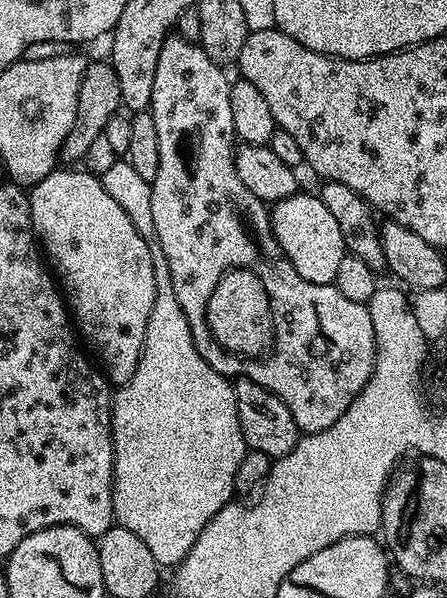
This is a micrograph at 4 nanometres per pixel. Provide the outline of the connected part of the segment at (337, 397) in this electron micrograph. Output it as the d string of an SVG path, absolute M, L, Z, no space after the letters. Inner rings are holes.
M168 37L160 49L160 61L156 61L156 81L152 81L152 97L148 108L156 121L156 134L160 140L160 169L156 169L156 177L150 185L152 189L152 225L156 225L156 239L160 241L160 249L164 249L164 257L168 257L168 273L172 277L172 290L176 293L176 301L180 301L180 309L184 309L184 317L188 317L188 329L192 331L192 337L196 343L196 353L200 353L200 357L204 357L204 361L208 361L208 365L212 365L212 369L216 369L216 373L220 373L225 379L233 381L239 378L241 372L245 378L256 381L256 385L268 389L276 397L280 397L280 401L284 401L284 405L288 405L299 432L311 435L320 429L328 429L328 425L333 425L335 421L340 421L340 417L346 412L348 405L352 405L352 401L360 393L360 389L364 389L368 377L372 377L372 369L376 361L376 333L372 333L372 317L368 313L366 304L348 301L348 297L344 297L344 293L340 293L340 289L336 289L333 283L316 285L312 281L304 281L304 277L300 277L300 273L296 273L292 261L286 259L280 245L274 240L274 235L270 231L270 207L263 203L260 197L256 197L256 193L251 193L244 186L244 181L240 181L240 173L234 164L236 136L232 125L232 97L230 96L232 79L222 71L225 70L219 64L214 63L212 57L208 57L208 53L201 45L190 43L187 39ZM231 268L250 270L258 275L270 298L271 321L274 326L273 344L272 350L261 357L239 358L228 348L222 347L221 344L215 342L210 331L209 321L206 320L206 310L213 289L222 275Z

